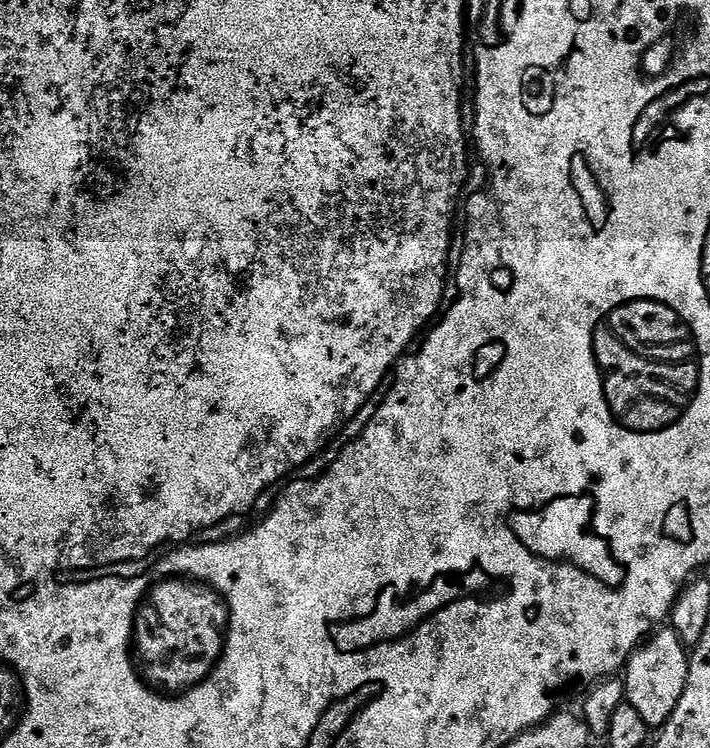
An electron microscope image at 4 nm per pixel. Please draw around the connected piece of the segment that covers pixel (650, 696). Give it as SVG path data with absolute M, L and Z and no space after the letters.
M668 626L661 627L655 635L645 639L628 657L622 676L626 702L642 714L642 722L646 722L649 729L663 728L670 714L674 714L674 706L678 706L678 698L682 698L682 690L686 690L689 659L689 649Z

